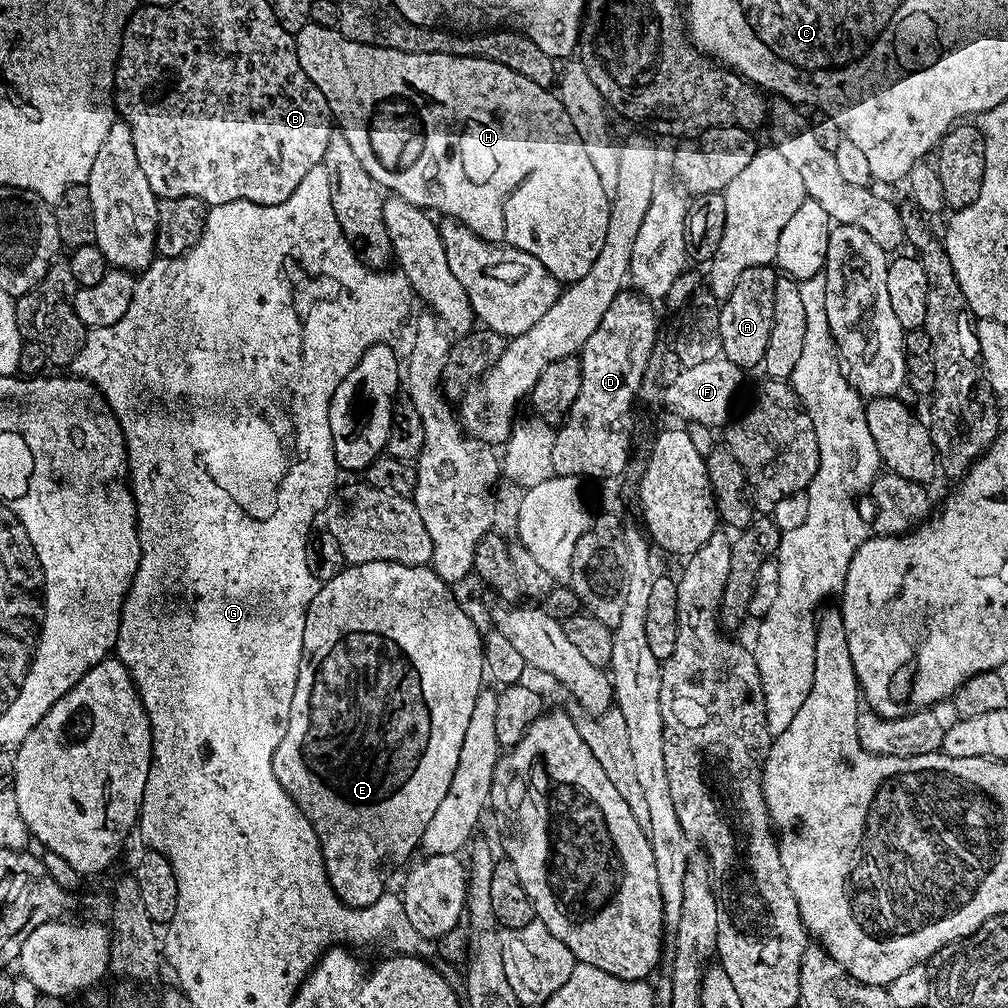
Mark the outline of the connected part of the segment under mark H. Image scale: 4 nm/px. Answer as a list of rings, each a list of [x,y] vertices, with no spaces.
[[[309,22],[302,31],[295,33],[296,53],[302,70],[306,70],[306,78],[322,90],[326,102],[330,106],[339,131],[346,134],[350,147],[358,157],[358,162],[374,178],[381,189],[391,195],[402,198],[414,206],[437,214],[444,218],[457,220],[465,224],[474,234],[492,244],[507,244],[509,248],[517,248],[526,254],[534,254],[550,274],[561,282],[580,280],[590,266],[594,266],[594,258],[602,250],[602,242],[606,242],[606,226],[608,225],[608,209],[610,202],[602,190],[602,182],[590,163],[586,154],[586,146],[582,146],[582,138],[578,138],[578,130],[574,130],[574,122],[570,122],[570,114],[562,106],[559,95],[555,91],[530,82],[530,78],[522,78],[522,74],[514,74],[506,66],[489,60],[479,60],[473,56],[451,56],[450,54],[406,54],[398,50],[386,50],[359,44],[347,40],[334,28],[323,28]]]

